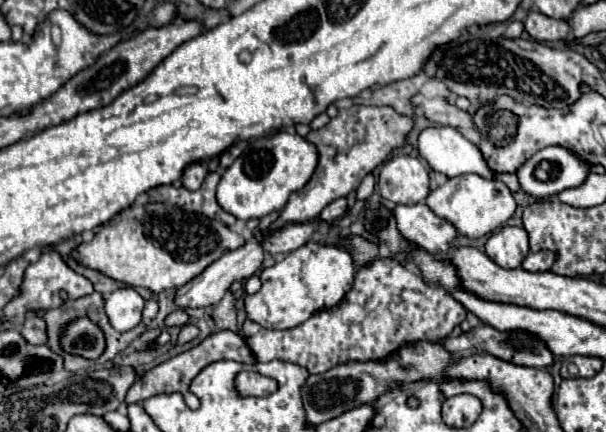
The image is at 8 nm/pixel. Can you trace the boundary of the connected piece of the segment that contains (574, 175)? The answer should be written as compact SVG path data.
M548 146L520 166L516 174L524 192L534 198L546 198L566 188L582 186L590 166L570 150L562 150L562 146Z

